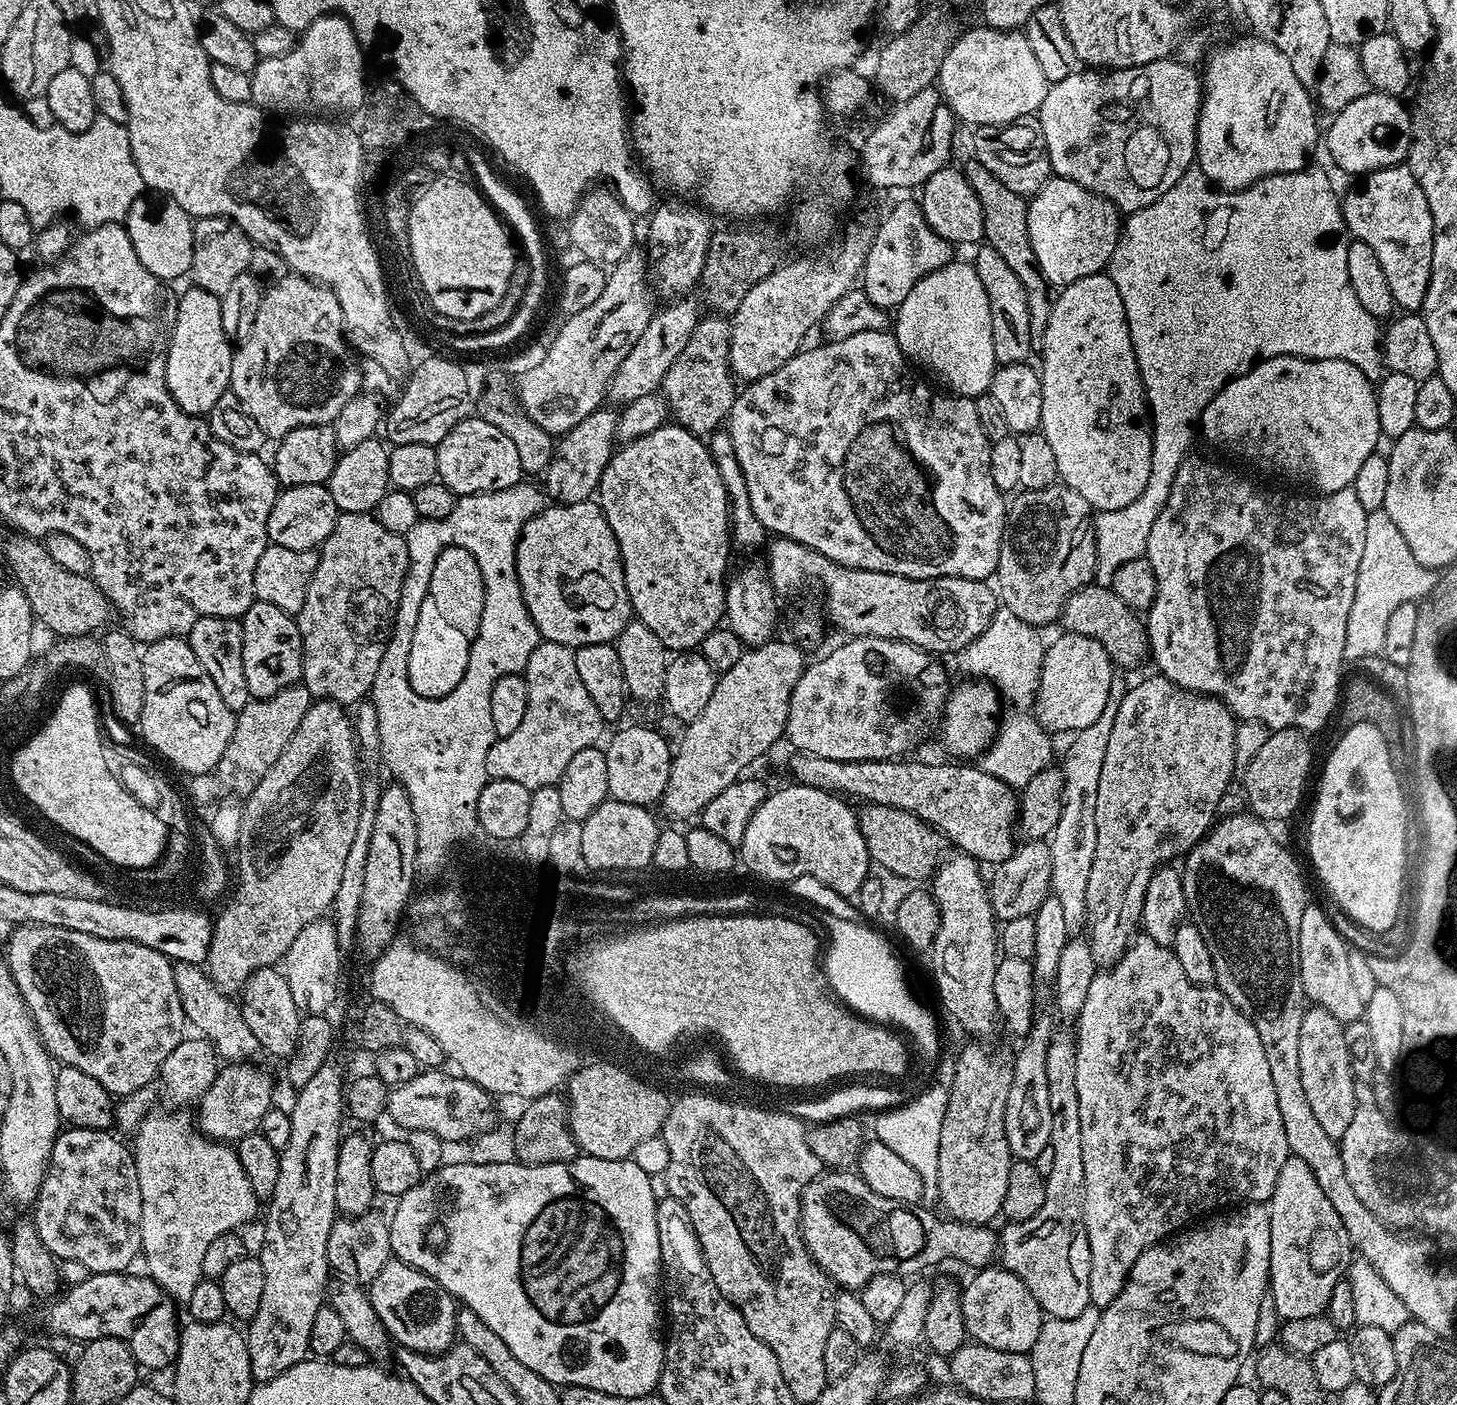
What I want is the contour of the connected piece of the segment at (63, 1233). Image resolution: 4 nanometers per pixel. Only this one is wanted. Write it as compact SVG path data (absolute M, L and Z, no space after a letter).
M67 1127L56 1136L47 1174L32 1204L32 1217L39 1237L53 1256L78 1261L89 1273L127 1271L141 1253L142 1194L139 1189L135 1153L111 1131L95 1128Z

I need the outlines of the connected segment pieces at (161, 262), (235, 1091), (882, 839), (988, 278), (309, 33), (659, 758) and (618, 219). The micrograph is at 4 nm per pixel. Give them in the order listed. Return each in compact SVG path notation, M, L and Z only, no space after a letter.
M141 198L130 206L126 217L126 227L130 234L130 242L134 242L134 250L138 254L138 262L150 270L165 282L173 282L179 276L187 277L192 271L192 255L194 246L192 245L193 217L178 206L178 202L165 199L164 204L155 204L149 198Z
M228 1062L219 1069L213 1085L206 1090L198 1101L198 1127L205 1136L221 1142L235 1142L246 1138L251 1132L260 1130L262 1118L266 1118L266 1110L274 1107L272 1100L272 1076L264 1068L255 1068L252 1062Z
M864 804L861 809L858 819L862 838L866 838L869 861L873 865L881 864L886 871L893 872L904 880L927 881L946 855L945 836L922 818L894 806Z
M987 246L975 249L974 267L982 287L986 290L986 299L990 302L990 330L994 334L994 358L997 365L1022 364L1034 352L1030 338L1030 306L1026 306L1026 290L1018 282L1018 274L1006 266L1006 261L998 255L998 250Z
M329 14L315 20L309 28L305 28L303 32L299 33L295 46L290 50L290 54L286 54L282 58L266 58L260 60L256 65L256 69L250 73L252 78L252 85L250 86L250 94L252 95L251 103L256 107L261 108L266 114L273 114L277 112L278 115L296 118L301 114L307 114L309 117L316 118L321 114L328 114L324 112L352 112L363 109L364 101L366 99L366 87L364 88L364 56L366 56L365 49L360 47L358 38L354 34L352 24L348 19L339 14Z
M636 724L614 733L612 741L604 748L609 797L634 806L652 806L655 800L656 803L663 801L666 782L670 782L673 755L673 745L668 745L667 738L652 728Z
M593 186L580 197L580 203L567 217L568 236L581 253L583 259L601 266L614 266L626 254L633 251L636 240L636 224L633 213L619 200L615 191L608 186Z

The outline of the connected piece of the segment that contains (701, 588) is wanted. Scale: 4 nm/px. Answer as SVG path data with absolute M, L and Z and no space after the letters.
M675 422L664 424L658 430L654 430L637 440L627 441L623 446L617 447L613 451L606 470L602 470L598 503L601 510L604 511L606 522L610 522L610 530L614 530L614 538L618 542L620 561L624 567L624 581L635 619L642 621L658 637L658 642L662 642L662 646L666 646L673 653L679 654L699 649L703 645L704 639L710 633L717 631L725 619L724 590L726 577L730 572L730 567L728 568L728 548L730 549L728 495L726 494L726 486L722 482L722 474L718 474L718 466L714 462L707 443L688 428L681 428Z

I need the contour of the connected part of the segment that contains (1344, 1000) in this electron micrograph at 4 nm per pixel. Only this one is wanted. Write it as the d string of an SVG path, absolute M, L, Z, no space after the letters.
M1315 902L1304 905L1302 926L1298 926L1298 958L1300 959L1300 981L1304 995L1317 1008L1330 1010L1341 1022L1361 1019L1366 1002L1358 998L1358 989L1350 975L1350 948L1333 924L1333 917L1324 913Z

